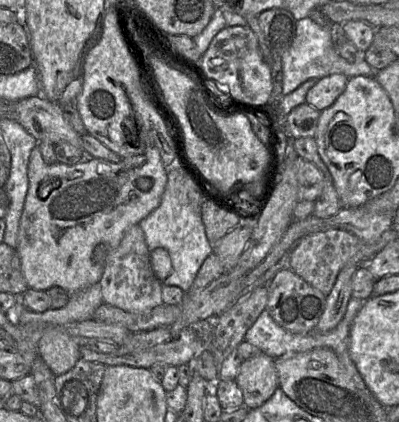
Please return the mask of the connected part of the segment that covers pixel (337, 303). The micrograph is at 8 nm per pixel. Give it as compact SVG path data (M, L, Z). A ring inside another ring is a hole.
M345 265L338 273L335 283L326 296L325 308L314 328L326 333L333 330L344 316L352 292L352 276L360 265Z

